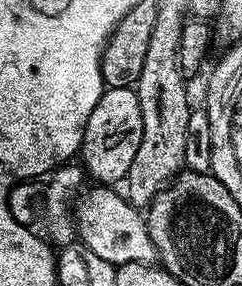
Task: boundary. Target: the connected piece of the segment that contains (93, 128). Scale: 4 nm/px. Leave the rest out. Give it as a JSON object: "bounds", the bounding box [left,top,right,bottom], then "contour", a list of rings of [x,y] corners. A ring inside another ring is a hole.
{"bounds":[80,86,142,184],"contour":[[[133,86],[106,87],[96,109],[92,109],[92,117],[88,117],[88,125],[84,129],[80,152],[81,166],[88,172],[89,178],[91,175],[99,184],[121,184],[126,178],[128,169],[132,169],[136,149],[140,149],[141,136],[142,118],[137,90]]]}

